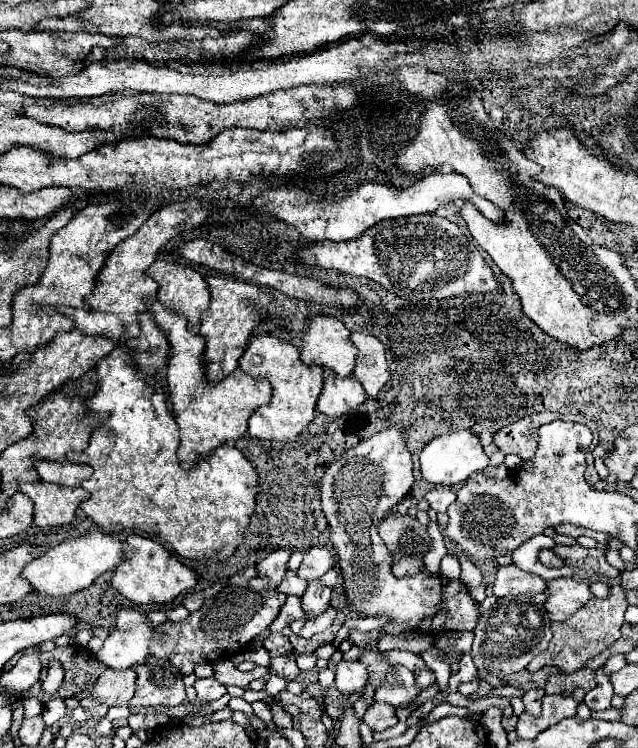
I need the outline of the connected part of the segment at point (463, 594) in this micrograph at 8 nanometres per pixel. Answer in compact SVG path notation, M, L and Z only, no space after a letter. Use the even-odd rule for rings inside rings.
M395 425L347 449L341 459L327 467L321 481L323 513L329 521L349 611L361 617L387 617L387 625L405 625L421 633L473 631L479 605L469 595L467 585L431 575L427 569L421 569L417 579L397 579L391 573L393 555L385 549L377 525L409 493L413 483L411 453L401 437L401 429Z

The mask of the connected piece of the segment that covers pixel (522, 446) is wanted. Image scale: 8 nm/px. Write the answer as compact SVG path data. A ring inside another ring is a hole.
M535 413L511 425L501 427L493 435L493 443L501 453L517 453L521 459L533 459L537 451L537 431L543 423L557 419L557 413Z

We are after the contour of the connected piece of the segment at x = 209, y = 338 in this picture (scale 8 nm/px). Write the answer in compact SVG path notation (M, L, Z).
M237 279L237 289L209 289L211 291L211 303L205 315L201 315L201 337L205 339L205 351L203 351L203 369L209 383L219 383L227 375L233 373L237 367L239 357L245 351L247 339L251 335L251 329L259 321L259 311L271 303L271 297L261 291L259 287L253 287L245 281Z

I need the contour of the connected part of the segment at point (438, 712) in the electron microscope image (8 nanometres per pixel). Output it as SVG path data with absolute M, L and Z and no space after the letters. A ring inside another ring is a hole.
M444 702L438 706L436 706L427 716L425 719L425 723L430 723L437 721L443 717L455 715L462 718L469 718L473 721L479 722L480 715L471 713L467 708L453 706L448 702Z

